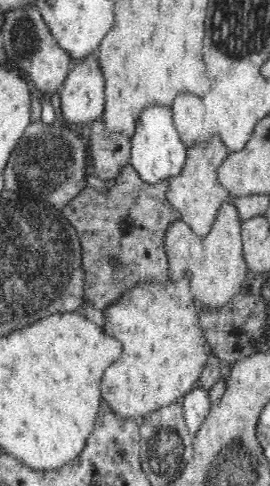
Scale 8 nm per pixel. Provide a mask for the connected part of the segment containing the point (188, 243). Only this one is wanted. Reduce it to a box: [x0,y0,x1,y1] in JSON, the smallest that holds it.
[164,200,248,307]

